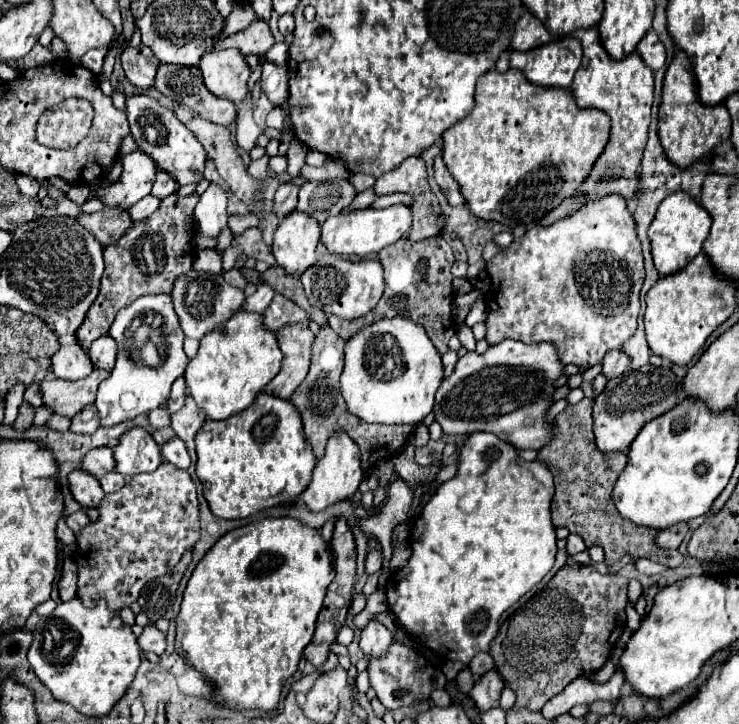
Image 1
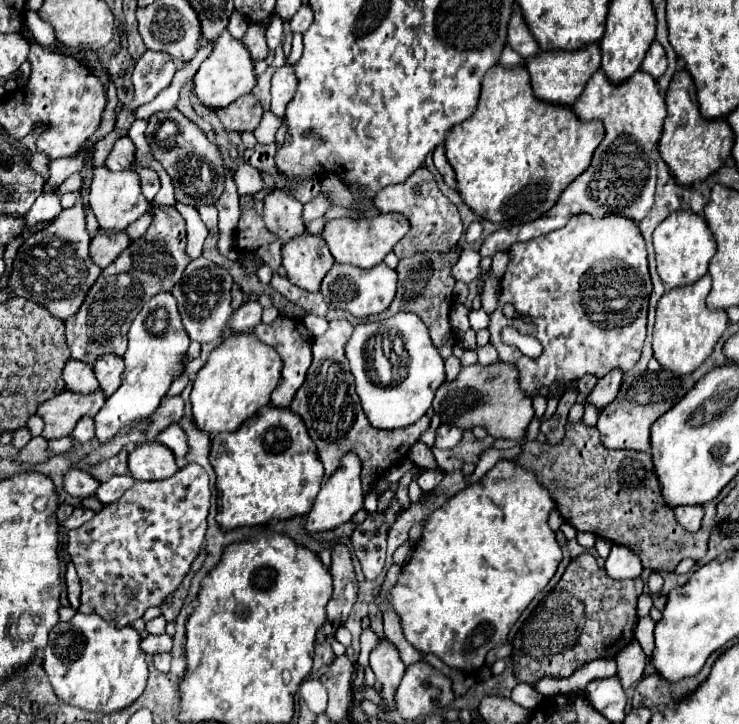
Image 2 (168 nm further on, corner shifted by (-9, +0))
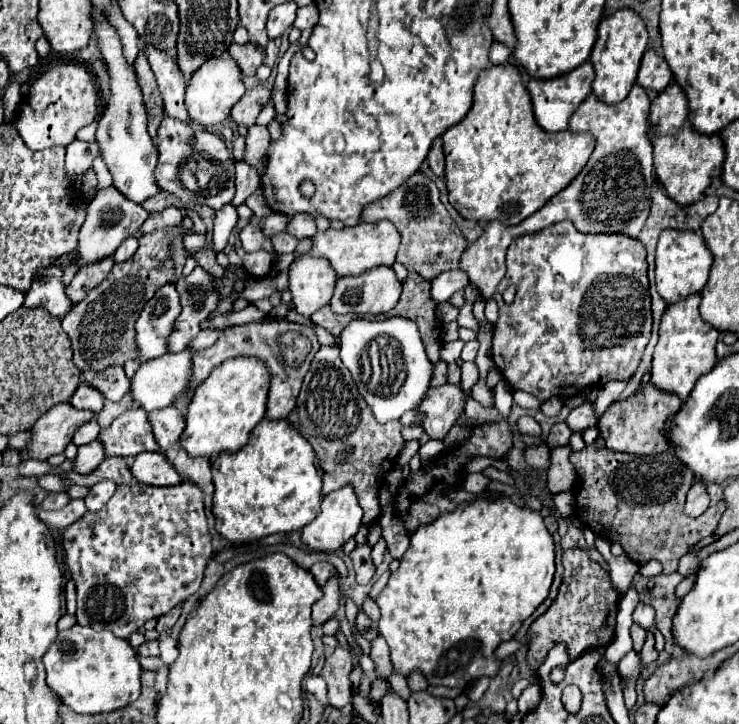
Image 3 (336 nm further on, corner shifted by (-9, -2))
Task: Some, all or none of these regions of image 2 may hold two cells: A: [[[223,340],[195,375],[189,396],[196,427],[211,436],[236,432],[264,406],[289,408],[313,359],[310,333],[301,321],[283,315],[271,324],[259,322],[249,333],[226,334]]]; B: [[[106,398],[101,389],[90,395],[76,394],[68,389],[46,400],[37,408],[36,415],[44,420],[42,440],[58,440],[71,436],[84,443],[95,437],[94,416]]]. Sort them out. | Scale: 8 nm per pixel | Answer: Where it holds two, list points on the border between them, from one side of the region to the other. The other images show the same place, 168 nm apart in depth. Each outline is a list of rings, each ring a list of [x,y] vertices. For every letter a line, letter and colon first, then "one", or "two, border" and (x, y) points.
A: two, border (250, 332), (271, 347), (278, 354), (282, 362), (279, 382), (271, 391), (269, 404)
B: two, border (92, 419), (85, 415), (73, 427), (72, 434)

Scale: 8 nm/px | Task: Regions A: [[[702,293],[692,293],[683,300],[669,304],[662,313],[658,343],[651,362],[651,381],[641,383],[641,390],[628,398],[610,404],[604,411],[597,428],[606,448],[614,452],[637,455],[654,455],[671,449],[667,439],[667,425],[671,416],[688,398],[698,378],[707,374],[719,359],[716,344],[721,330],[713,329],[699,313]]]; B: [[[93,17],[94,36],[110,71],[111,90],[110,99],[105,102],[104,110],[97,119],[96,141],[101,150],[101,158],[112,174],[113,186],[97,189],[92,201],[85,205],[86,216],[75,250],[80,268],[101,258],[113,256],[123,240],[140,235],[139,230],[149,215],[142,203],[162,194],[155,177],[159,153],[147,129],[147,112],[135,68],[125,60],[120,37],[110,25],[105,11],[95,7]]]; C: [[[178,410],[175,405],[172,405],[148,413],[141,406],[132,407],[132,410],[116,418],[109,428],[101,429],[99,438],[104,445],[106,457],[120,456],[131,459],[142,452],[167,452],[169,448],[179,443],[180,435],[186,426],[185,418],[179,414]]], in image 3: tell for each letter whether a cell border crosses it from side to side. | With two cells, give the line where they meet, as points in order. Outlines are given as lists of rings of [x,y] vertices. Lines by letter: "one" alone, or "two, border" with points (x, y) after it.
A: two, border (651, 380), (662, 389), (671, 390), (682, 400)
B: two, border (113, 186), (132, 201), (141, 204)
C: two, border (149, 413), (148, 418), (153, 437), (161, 450)

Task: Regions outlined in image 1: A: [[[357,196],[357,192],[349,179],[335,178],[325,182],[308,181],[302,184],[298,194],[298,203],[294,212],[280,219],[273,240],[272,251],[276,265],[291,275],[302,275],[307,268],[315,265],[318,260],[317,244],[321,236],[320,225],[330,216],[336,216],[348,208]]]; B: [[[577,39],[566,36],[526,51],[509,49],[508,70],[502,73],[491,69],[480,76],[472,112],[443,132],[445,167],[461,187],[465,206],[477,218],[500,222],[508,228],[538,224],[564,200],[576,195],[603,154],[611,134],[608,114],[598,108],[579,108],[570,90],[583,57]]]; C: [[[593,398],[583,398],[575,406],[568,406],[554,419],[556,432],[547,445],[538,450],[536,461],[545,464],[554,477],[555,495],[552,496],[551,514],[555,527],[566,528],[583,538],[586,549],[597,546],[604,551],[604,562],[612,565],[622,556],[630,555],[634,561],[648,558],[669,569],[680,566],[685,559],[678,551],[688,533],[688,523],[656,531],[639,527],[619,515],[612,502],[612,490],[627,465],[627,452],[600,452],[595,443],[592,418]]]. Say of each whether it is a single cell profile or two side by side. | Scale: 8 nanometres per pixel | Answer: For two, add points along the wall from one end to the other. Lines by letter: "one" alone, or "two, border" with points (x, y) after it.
A: two, border (295, 209), (305, 211), (320, 224)
B: two, border (509, 67), (519, 69), (533, 83), (569, 89)
C: two, border (658, 531), (654, 536), (653, 542), (663, 549), (677, 550)

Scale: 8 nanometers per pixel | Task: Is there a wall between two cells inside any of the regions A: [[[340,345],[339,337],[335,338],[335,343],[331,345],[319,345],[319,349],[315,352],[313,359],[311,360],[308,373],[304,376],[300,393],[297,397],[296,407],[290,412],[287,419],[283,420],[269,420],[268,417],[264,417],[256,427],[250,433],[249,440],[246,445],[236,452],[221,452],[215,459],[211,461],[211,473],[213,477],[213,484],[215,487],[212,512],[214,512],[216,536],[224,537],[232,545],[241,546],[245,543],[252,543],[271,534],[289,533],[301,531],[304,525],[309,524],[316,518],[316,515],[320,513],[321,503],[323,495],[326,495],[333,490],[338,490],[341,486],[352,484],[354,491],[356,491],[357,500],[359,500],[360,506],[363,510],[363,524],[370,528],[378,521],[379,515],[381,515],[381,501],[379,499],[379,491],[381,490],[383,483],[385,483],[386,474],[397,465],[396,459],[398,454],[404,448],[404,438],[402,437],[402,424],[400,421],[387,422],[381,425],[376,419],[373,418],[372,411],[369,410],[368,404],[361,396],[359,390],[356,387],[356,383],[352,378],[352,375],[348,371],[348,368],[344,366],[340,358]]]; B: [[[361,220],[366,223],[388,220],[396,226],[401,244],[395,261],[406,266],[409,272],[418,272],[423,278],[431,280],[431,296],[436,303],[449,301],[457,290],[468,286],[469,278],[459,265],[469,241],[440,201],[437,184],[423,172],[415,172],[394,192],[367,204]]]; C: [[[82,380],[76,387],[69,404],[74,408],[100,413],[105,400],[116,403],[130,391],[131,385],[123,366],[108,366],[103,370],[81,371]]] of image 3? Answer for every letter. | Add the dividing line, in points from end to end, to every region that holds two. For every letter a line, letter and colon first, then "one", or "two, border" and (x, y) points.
A: two, border (287, 419), (309, 443), (320, 463), (323, 474), (321, 488), (323, 494)
B: two, border (458, 269), (447, 269), (431, 280)
C: two, border (82, 380), (93, 385), (105, 399)

